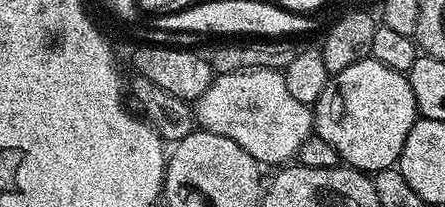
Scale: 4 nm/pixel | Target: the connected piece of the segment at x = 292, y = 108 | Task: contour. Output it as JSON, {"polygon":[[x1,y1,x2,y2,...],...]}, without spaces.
{"polygon":[[272,67,218,75,193,104,193,111,201,130,220,133,220,137,236,141,236,145,260,165,289,164,315,134,313,110,288,93,285,74]]}

